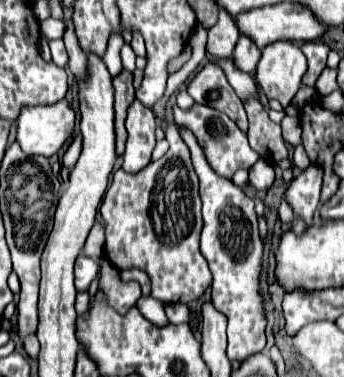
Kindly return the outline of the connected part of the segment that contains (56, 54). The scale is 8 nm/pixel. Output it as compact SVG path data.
M52 40L50 42L50 50L52 50L52 60L56 66L66 66L68 64L68 54L66 54L66 48L64 48L64 42L62 40Z

